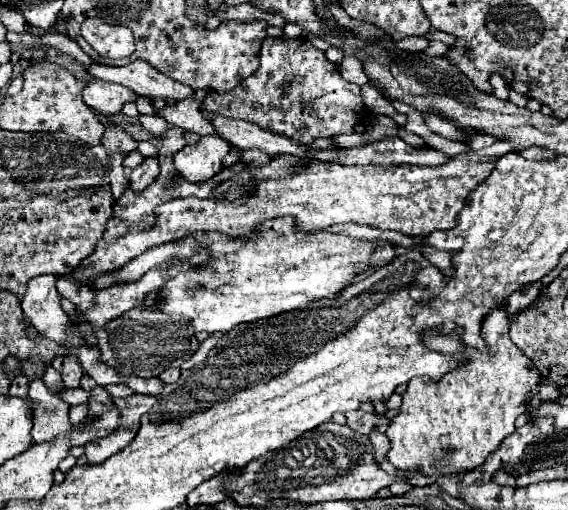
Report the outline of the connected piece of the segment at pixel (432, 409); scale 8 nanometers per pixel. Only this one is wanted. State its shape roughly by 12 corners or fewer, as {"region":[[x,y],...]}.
{"region":[[482,323],[490,353],[460,333],[424,345],[470,361],[408,383],[386,431],[406,473],[480,467],[516,431],[540,371]]}

